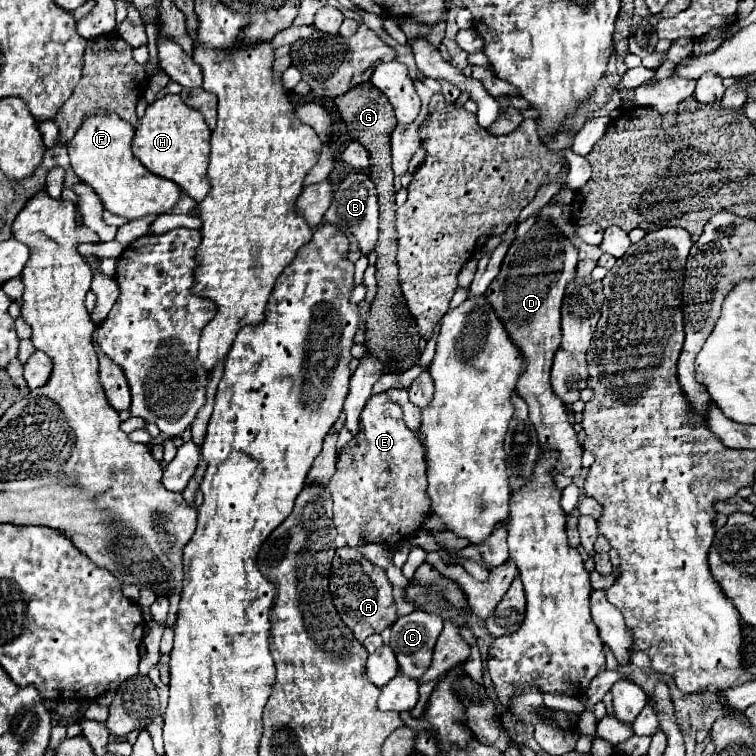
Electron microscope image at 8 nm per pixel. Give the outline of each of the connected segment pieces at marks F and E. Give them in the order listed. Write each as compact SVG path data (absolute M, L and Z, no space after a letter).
M94 113L86 115L82 127L76 131L74 139L66 145L70 155L70 165L80 181L90 185L104 207L126 219L140 219L150 213L166 213L180 199L180 189L168 179L154 177L148 169L134 157L130 141L134 139L134 127L122 121L116 113Z
M386 393L368 399L360 425L360 433L338 455L336 473L328 485L334 501L334 525L346 537L348 547L358 549L358 537L366 533L370 541L394 549L416 533L430 515L422 445L406 427L402 407Z

